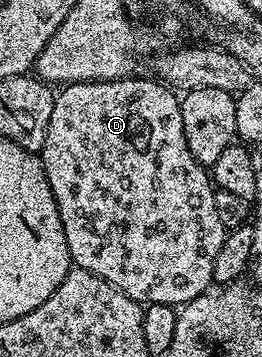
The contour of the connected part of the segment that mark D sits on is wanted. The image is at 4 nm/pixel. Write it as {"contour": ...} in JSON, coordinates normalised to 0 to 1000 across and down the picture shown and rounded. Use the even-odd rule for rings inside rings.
{"contour":[[[531,213],[469,216],[458,227],[313,227],[237,241],[210,261],[202,322],[187,322],[187,367],[172,378],[156,448],[172,490],[187,501],[187,524],[202,535],[202,557],[218,569],[218,591],[233,602],[233,636],[248,647],[248,681],[263,681],[275,745],[401,782],[401,793],[447,804],[447,815],[492,826],[492,838],[531,846],[550,860],[565,854],[695,860],[809,807],[821,784],[813,737],[828,725],[828,703],[844,703],[844,681],[866,664],[870,644],[855,641],[844,611],[828,605],[824,527],[809,499],[794,476],[767,457],[752,457],[752,445],[737,445],[721,401],[706,401],[687,275],[603,224],[557,227]]]}

